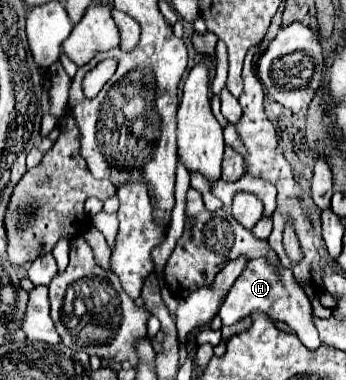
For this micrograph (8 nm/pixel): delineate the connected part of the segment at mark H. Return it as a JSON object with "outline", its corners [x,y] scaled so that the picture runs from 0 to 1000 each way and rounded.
{"outline":[[[760,682],[714,687],[702,718],[685,729],[679,750],[668,755],[668,766],[645,787],[645,803],[633,813],[633,834],[639,834],[645,855],[673,855],[673,850],[697,845],[702,834],[720,834],[737,813],[766,818],[789,845],[829,850],[858,876],[858,887],[870,892],[870,903],[887,918],[916,918],[928,908],[922,876],[899,845],[899,834],[905,834],[899,792],[882,776],[882,766],[864,750],[853,750],[841,713],[824,713],[812,697],[795,708],[789,697],[772,697],[772,687],[760,687]]]}

